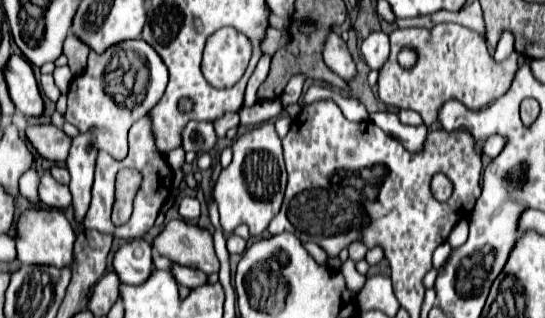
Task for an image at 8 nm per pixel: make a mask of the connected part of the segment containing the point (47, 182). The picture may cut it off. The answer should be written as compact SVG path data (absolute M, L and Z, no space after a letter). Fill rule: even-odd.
M48 171L42 173L40 199L46 207L52 207L52 209L66 209L72 203L70 189L66 185L60 185L58 181L54 181L54 177Z

